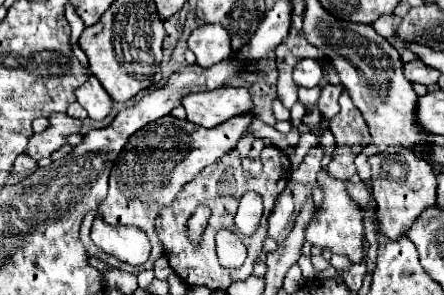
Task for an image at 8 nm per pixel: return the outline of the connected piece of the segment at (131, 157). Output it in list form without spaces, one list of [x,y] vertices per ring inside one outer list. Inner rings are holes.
[[[242,113],[242,115],[236,115],[234,119],[228,119],[226,123],[218,125],[218,127],[206,129],[206,127],[198,127],[186,119],[176,119],[174,115],[164,115],[158,121],[136,131],[128,139],[126,147],[122,149],[122,155],[116,159],[114,169],[110,171],[108,197],[100,203],[98,213],[84,217],[84,221],[82,221],[80,241],[86,247],[88,255],[94,255],[100,261],[108,263],[110,267],[118,267],[118,269],[124,269],[130,273],[140,273],[144,269],[152,269],[154,261],[164,255],[164,247],[162,247],[160,239],[156,237],[154,225],[152,225],[152,201],[156,203],[156,207],[170,205],[174,201],[176,193],[188,181],[192,181],[206,165],[212,165],[214,161],[218,161],[220,157],[224,157],[228,151],[232,151],[236,147],[238,139],[248,131],[252,119],[254,119],[254,113],[250,113],[250,115]],[[96,215],[102,215],[102,219],[112,225],[134,225],[134,227],[142,229],[148,235],[148,239],[152,241],[152,255],[146,261],[146,265],[132,267],[128,263],[122,263],[114,255],[96,251],[96,245],[90,241],[90,225]]]

